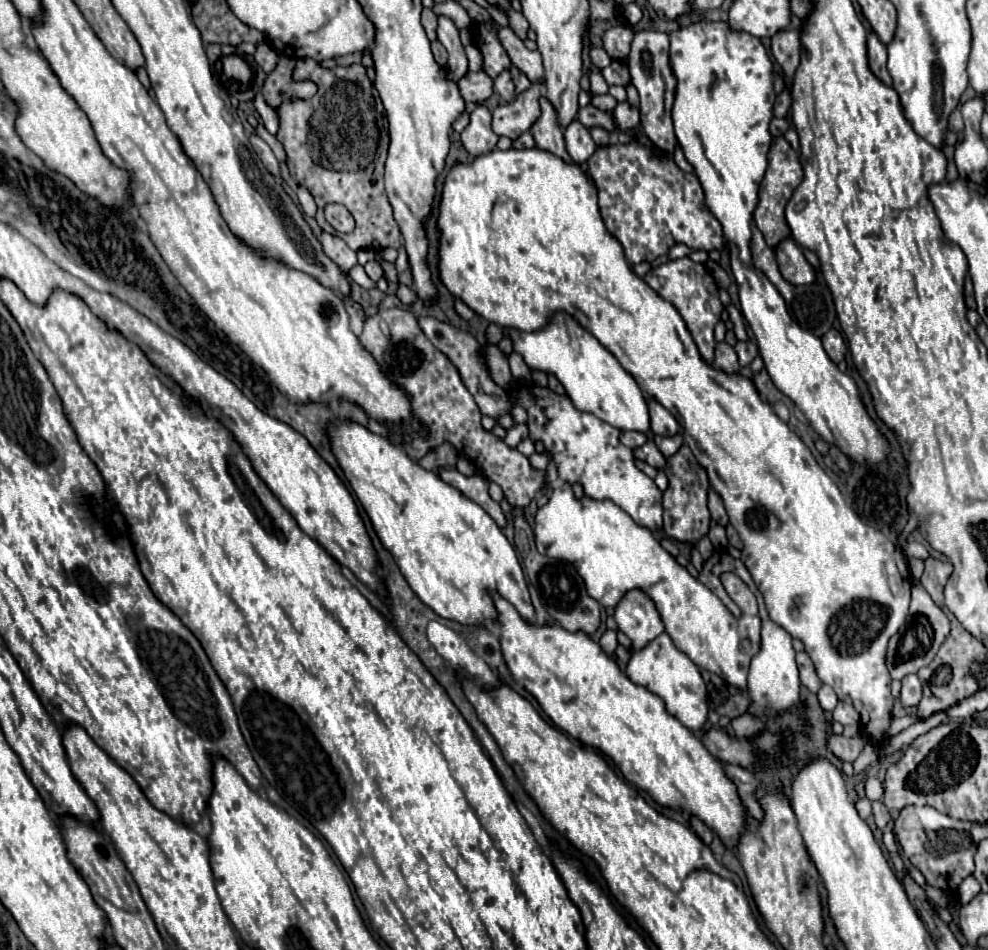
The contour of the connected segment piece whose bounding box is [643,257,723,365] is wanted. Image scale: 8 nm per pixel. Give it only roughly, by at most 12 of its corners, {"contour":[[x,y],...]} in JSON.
{"contour":[[689,257],[643,279],[673,303],[703,361],[715,361],[723,305]]}

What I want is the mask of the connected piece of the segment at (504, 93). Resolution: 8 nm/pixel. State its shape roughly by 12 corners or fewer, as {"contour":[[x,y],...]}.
{"contour":[[501,71],[493,81],[503,99],[515,97],[511,71]]}

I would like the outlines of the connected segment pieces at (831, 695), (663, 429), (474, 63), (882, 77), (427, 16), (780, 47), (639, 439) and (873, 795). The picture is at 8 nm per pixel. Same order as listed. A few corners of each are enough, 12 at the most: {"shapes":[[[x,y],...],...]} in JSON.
{"shapes":[[[827,685],[817,697],[823,711],[833,711],[839,703],[835,691]],[[647,399],[651,431],[671,437],[679,433],[677,419],[655,399]],[[467,45],[465,53],[471,71],[483,69],[483,55],[475,45]],[[875,33],[867,37],[869,69],[885,85],[887,73],[887,49]],[[423,9],[421,19],[427,37],[435,39],[437,15]],[[779,31],[771,53],[793,79],[801,59],[801,33]],[[623,431],[623,445],[637,449],[647,441],[645,433]],[[867,777],[865,793],[869,801],[883,797],[883,783]]]}

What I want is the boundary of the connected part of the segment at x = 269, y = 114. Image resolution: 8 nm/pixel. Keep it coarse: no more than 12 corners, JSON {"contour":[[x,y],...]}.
{"contour":[[257,93],[253,103],[265,129],[275,135],[279,129],[276,110],[263,103]]}

